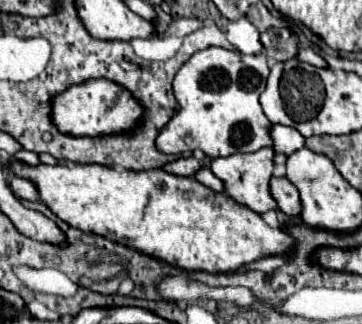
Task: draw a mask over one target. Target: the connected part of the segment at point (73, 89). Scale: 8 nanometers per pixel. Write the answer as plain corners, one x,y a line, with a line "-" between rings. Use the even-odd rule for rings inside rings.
91,78
69,86
65,92
51,98
51,122
67,136
99,138
115,134
133,134
145,120
145,106
121,84
107,78

